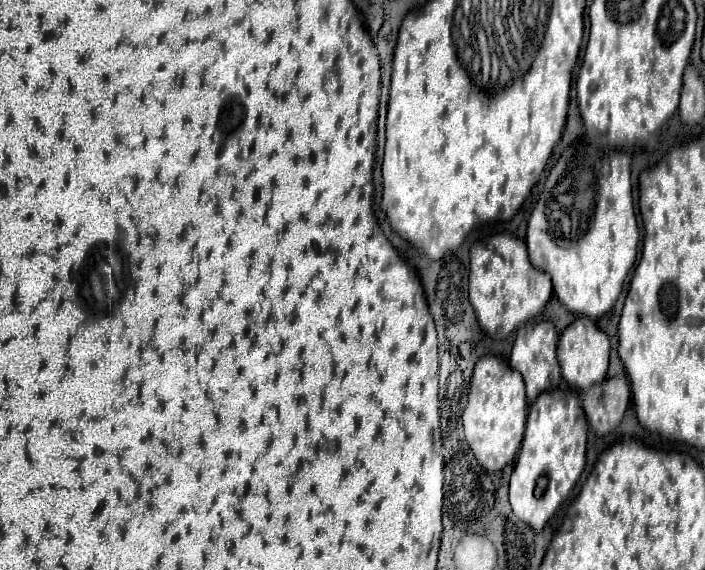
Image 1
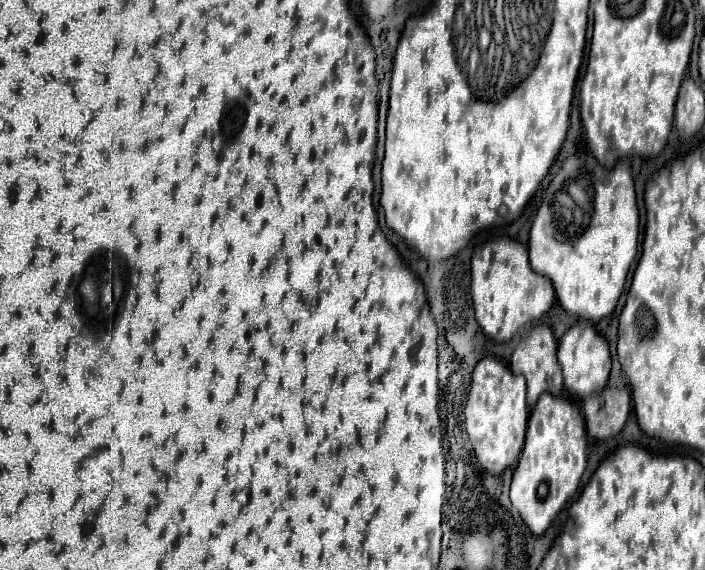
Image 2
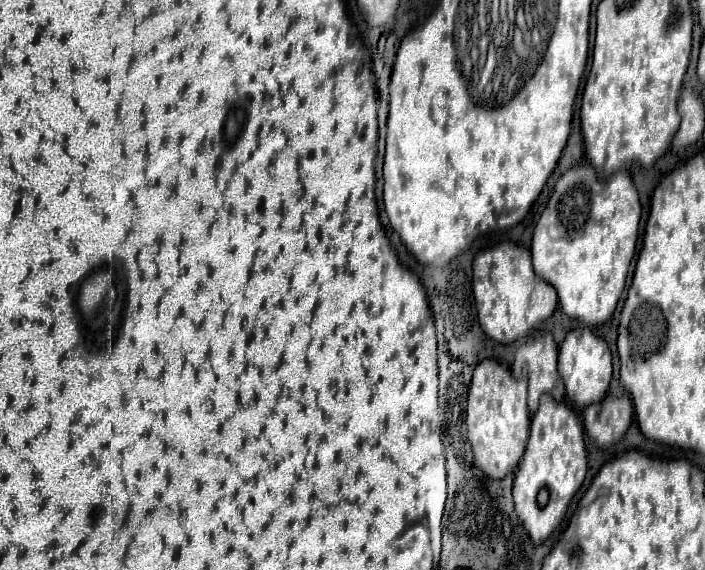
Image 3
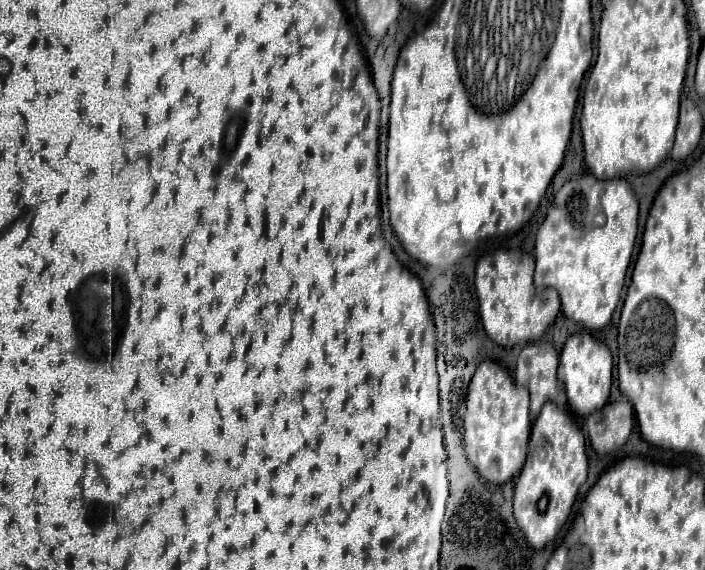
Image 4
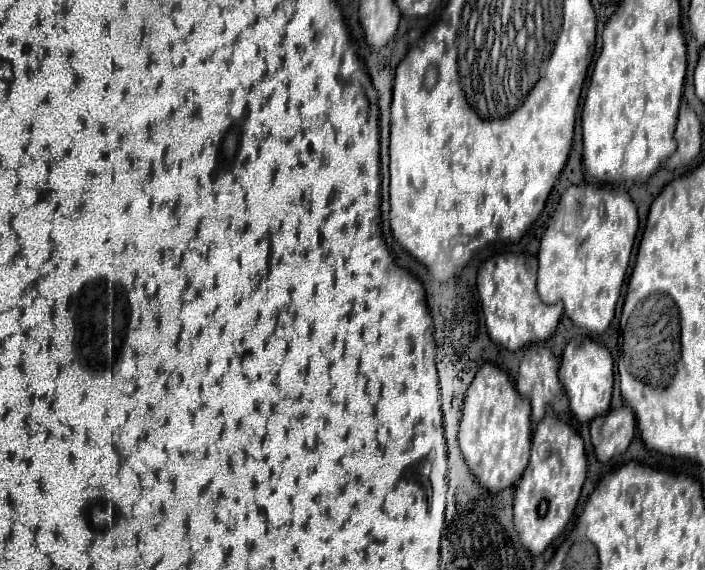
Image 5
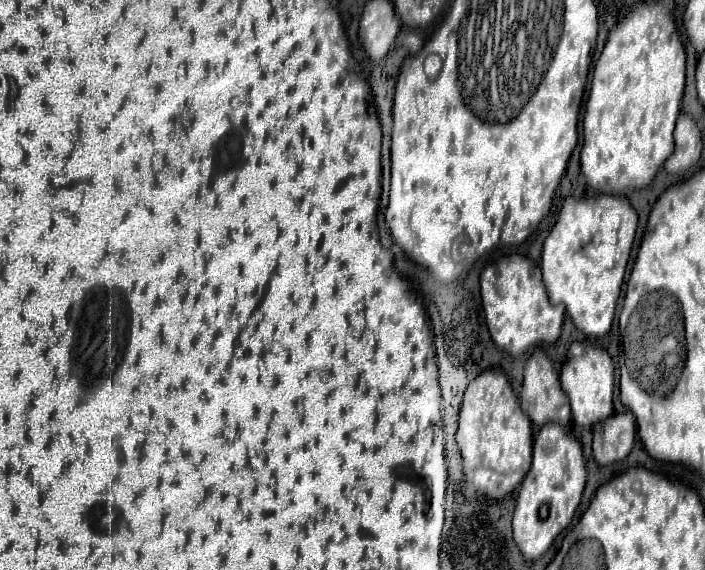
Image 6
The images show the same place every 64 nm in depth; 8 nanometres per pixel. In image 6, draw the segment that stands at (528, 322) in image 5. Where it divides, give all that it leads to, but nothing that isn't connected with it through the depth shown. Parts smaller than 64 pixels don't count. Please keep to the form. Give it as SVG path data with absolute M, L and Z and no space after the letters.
M518 254L504 256L484 268L480 274L480 288L486 324L496 346L518 358L530 346L552 344L558 340L564 320L564 306L552 306L548 302L536 262Z

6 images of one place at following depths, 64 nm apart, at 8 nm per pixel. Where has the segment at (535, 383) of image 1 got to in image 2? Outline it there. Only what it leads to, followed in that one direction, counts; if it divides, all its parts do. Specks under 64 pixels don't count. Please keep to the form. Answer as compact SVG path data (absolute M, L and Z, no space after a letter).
M546 324L534 326L522 336L518 348L512 354L510 370L514 374L522 374L526 378L528 406L530 408L534 408L534 404L536 404L536 400L542 392L550 392L550 394L560 394L562 392L564 386L562 386L562 372L560 372L560 366L556 362L556 338L554 338L550 326L546 326Z

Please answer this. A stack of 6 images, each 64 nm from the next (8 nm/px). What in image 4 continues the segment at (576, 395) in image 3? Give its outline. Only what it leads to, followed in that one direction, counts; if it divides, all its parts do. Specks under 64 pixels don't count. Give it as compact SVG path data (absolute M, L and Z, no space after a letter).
M578 332L568 336L562 352L560 352L560 366L558 366L558 378L566 386L566 394L570 398L570 408L578 412L580 416L588 416L590 412L602 408L608 402L610 396L610 384L612 384L612 354L610 348L596 338L592 338L588 332Z

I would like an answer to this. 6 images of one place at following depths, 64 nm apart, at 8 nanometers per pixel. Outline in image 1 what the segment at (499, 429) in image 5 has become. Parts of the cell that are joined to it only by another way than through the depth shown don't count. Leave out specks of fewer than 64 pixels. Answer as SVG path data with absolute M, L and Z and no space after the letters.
M482 356L474 366L468 406L462 414L466 442L482 468L496 472L516 458L524 436L526 416L528 416L528 402L520 372L512 370L502 358Z

